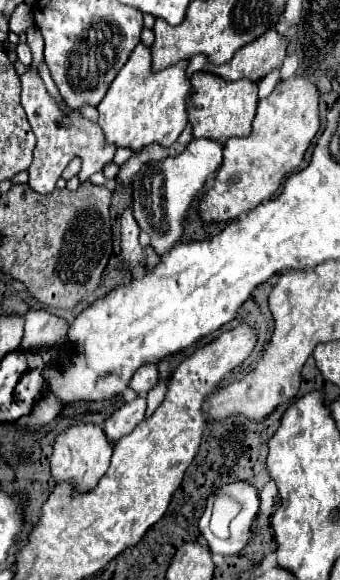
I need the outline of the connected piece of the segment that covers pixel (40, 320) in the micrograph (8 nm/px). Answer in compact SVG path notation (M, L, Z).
M31 309L25 319L25 337L21 341L21 349L25 351L57 345L63 341L63 337L67 337L69 323L57 315L51 315L43 309Z

